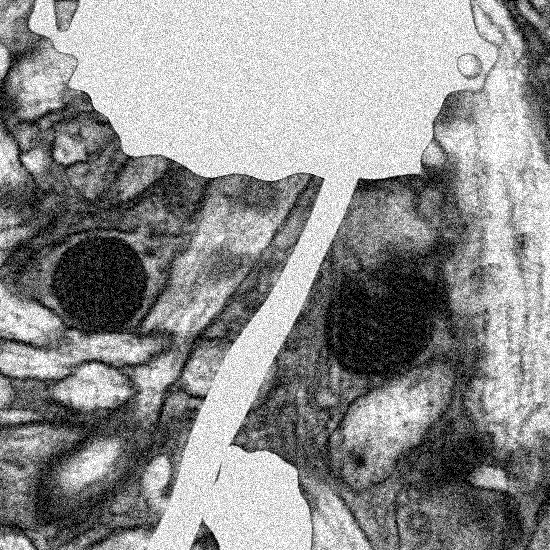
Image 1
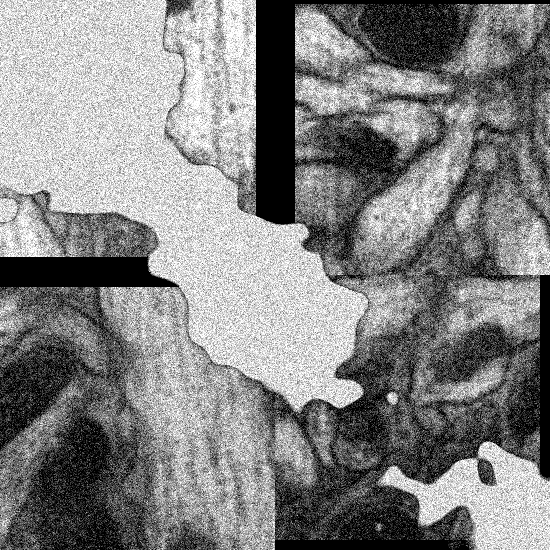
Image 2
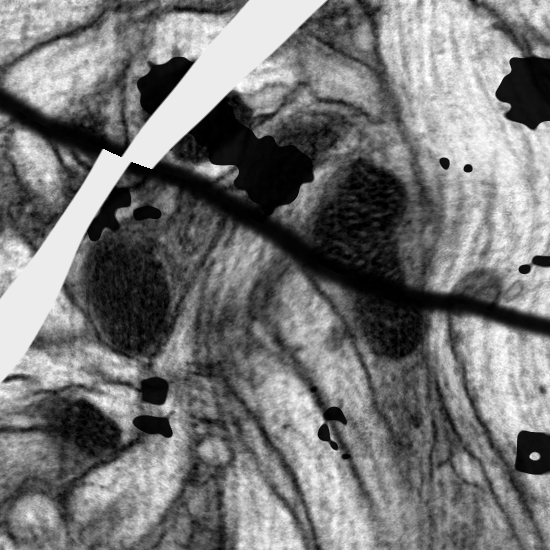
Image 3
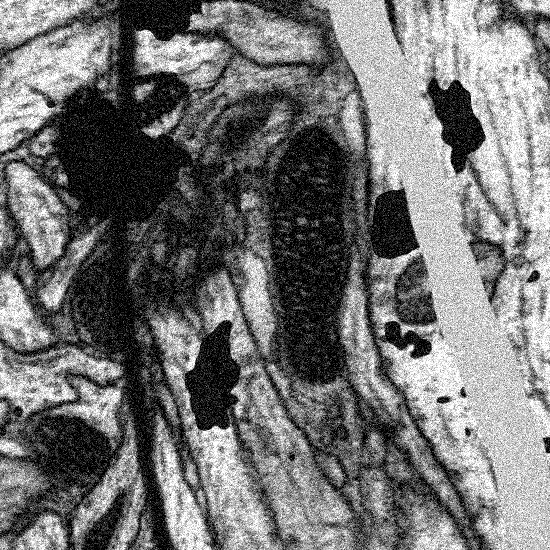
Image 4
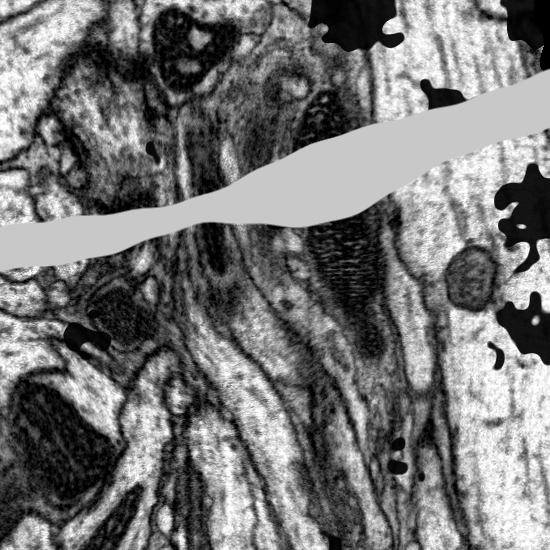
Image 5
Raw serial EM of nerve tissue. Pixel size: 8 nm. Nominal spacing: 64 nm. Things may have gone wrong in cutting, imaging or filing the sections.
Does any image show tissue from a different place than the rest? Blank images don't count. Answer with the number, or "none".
none

